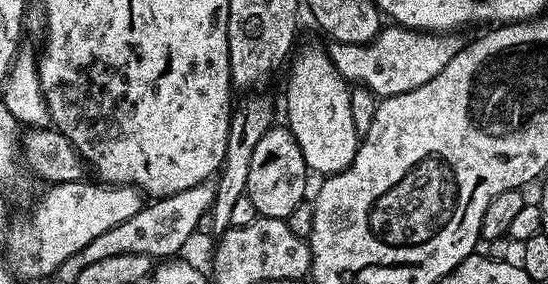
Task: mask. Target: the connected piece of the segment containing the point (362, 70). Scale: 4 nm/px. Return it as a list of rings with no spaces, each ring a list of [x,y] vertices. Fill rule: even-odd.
[[[386,25],[376,38],[367,44],[343,44],[333,42],[328,47],[329,59],[345,77],[346,83],[365,87],[381,98],[399,96],[411,92],[439,76],[447,64],[460,52],[463,42],[449,32],[409,30],[406,26]]]

